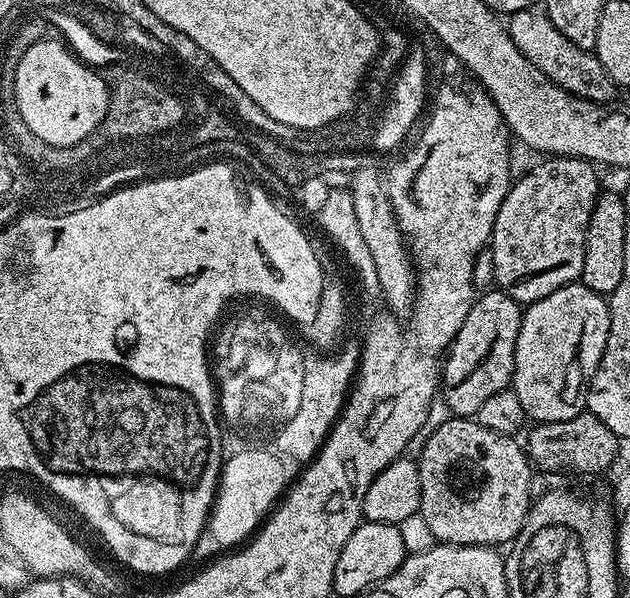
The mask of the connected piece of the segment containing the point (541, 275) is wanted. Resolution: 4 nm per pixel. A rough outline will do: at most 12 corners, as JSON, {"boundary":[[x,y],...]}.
{"boundary":[[594,162],[510,184],[493,281],[526,306],[580,278]]}

